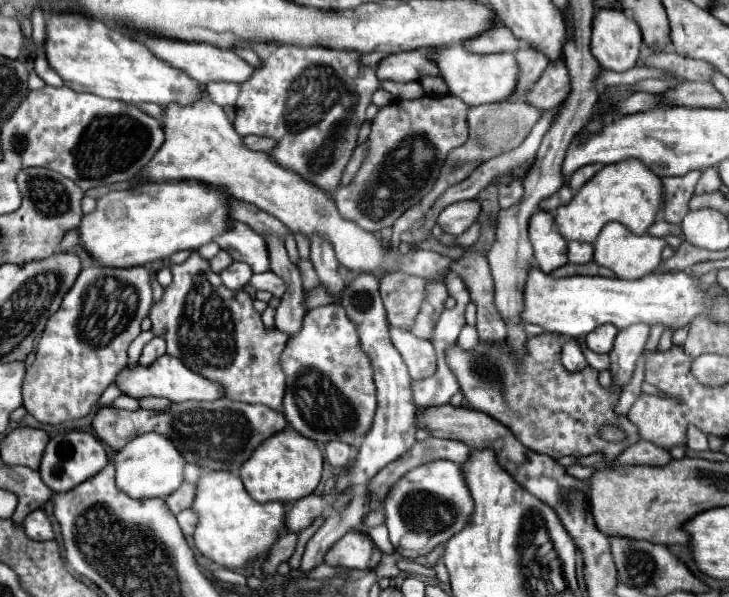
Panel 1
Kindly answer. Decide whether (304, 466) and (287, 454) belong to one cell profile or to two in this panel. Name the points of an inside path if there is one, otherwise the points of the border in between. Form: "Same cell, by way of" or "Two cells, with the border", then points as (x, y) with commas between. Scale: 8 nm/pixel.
Same cell, by way of (297, 461)

